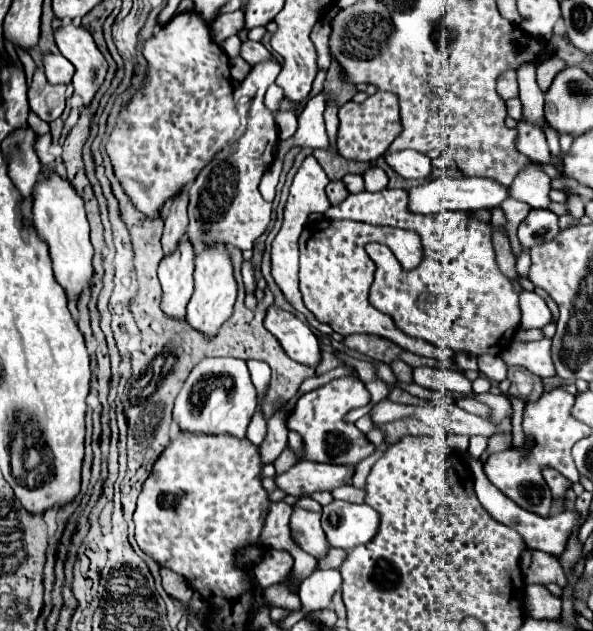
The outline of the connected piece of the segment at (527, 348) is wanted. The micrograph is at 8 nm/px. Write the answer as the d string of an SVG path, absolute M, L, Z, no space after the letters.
M550 338L528 343L514 340L500 354L500 358L506 362L506 366L522 366L522 368L530 370L532 374L546 378L546 376L552 376L552 368L554 368L552 358L550 358L550 346L552 346Z

